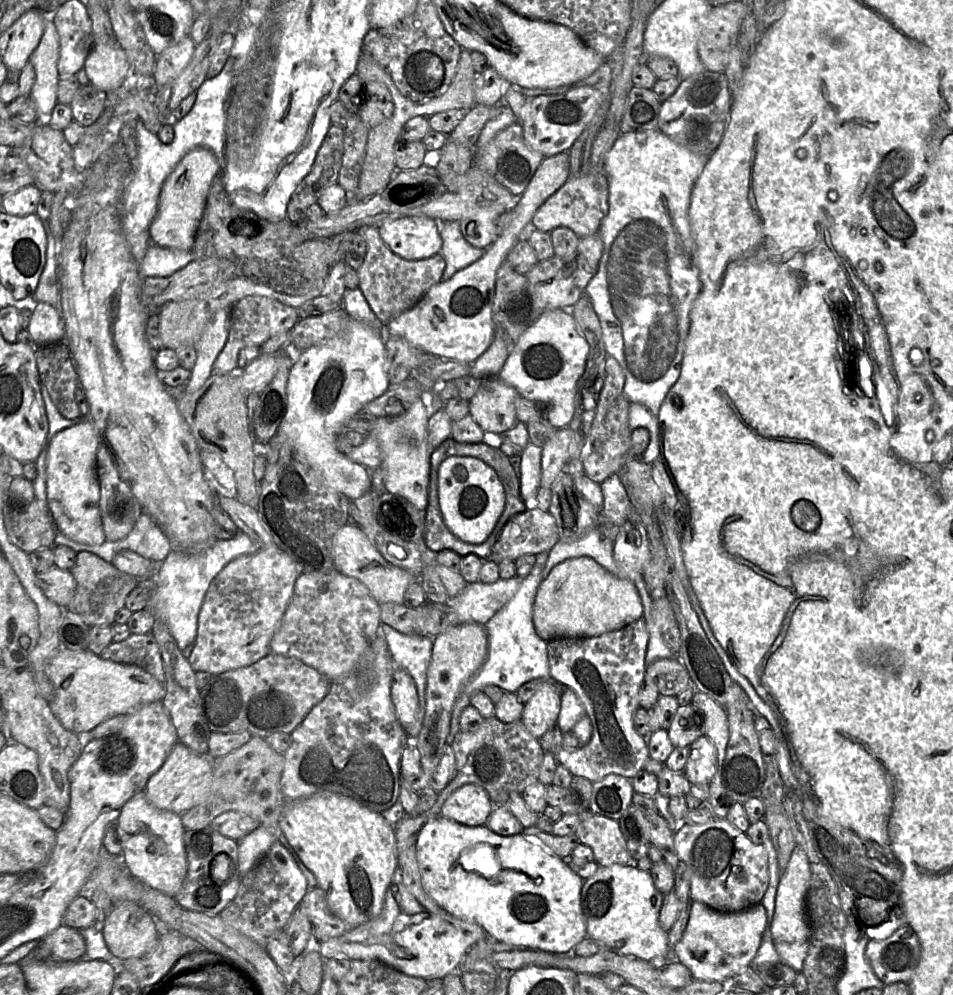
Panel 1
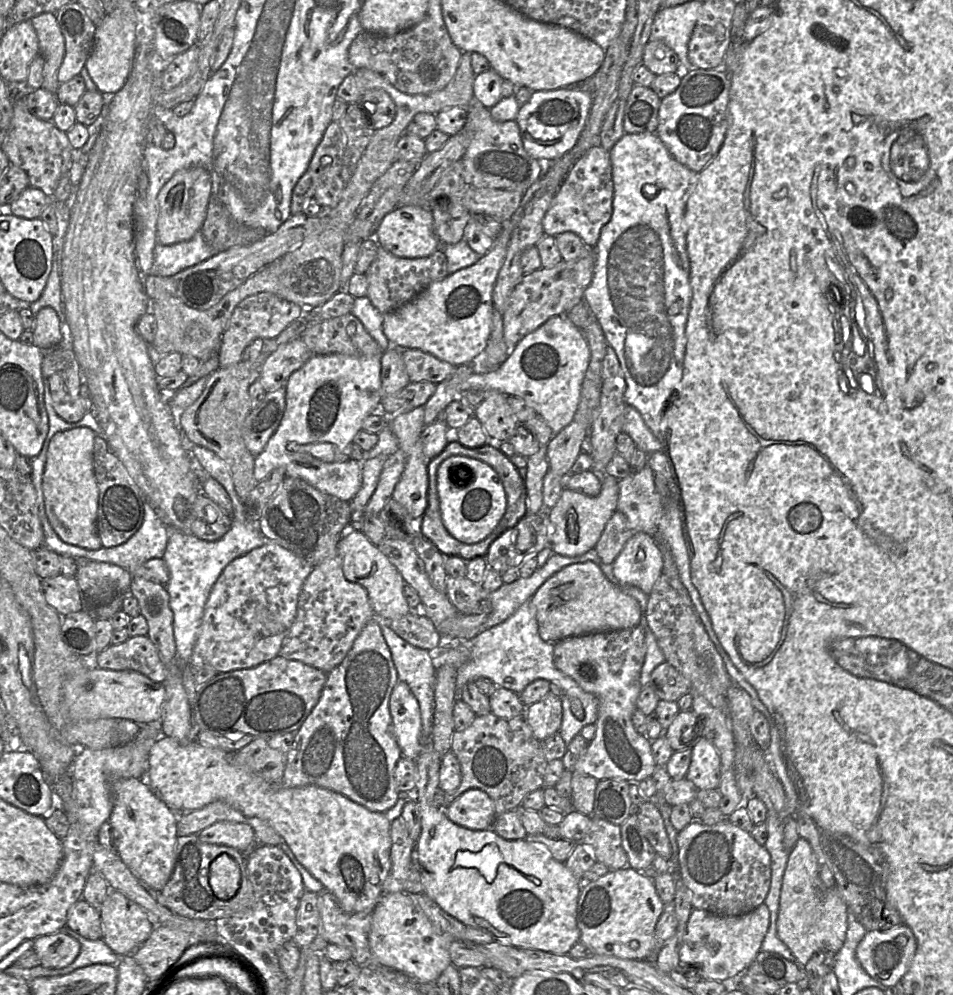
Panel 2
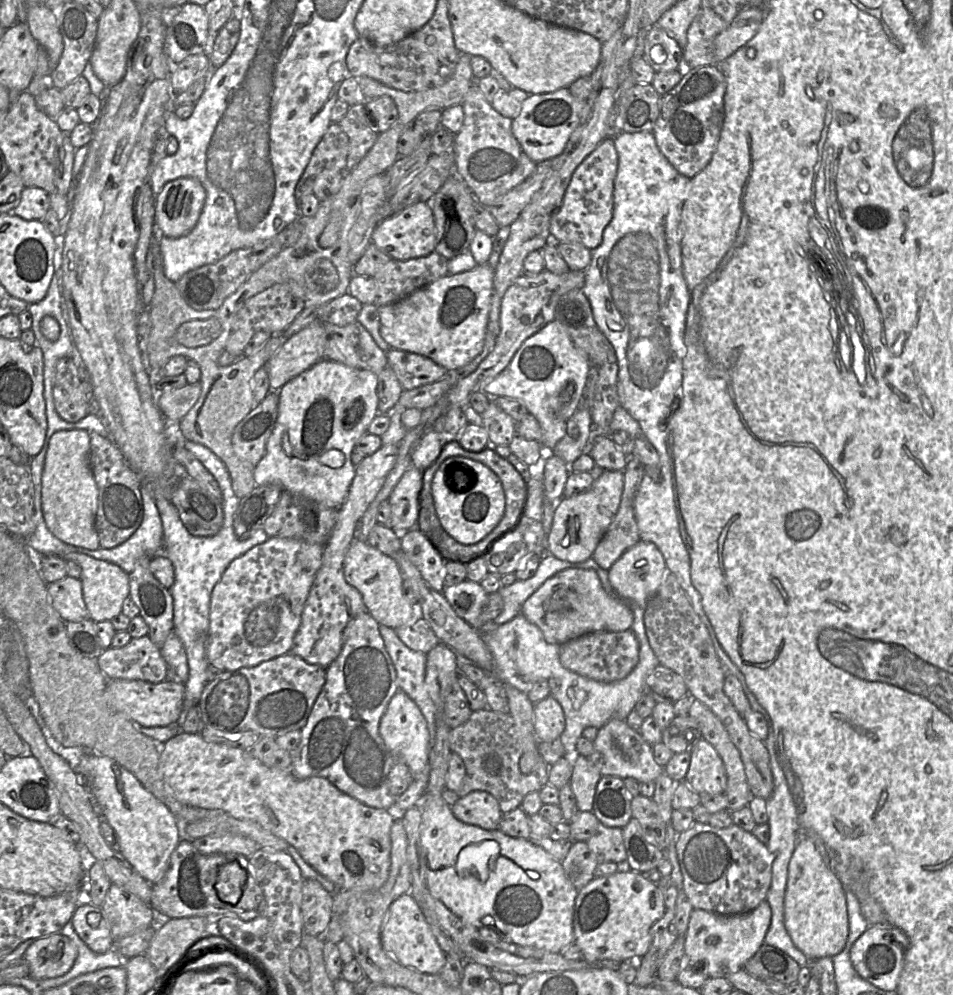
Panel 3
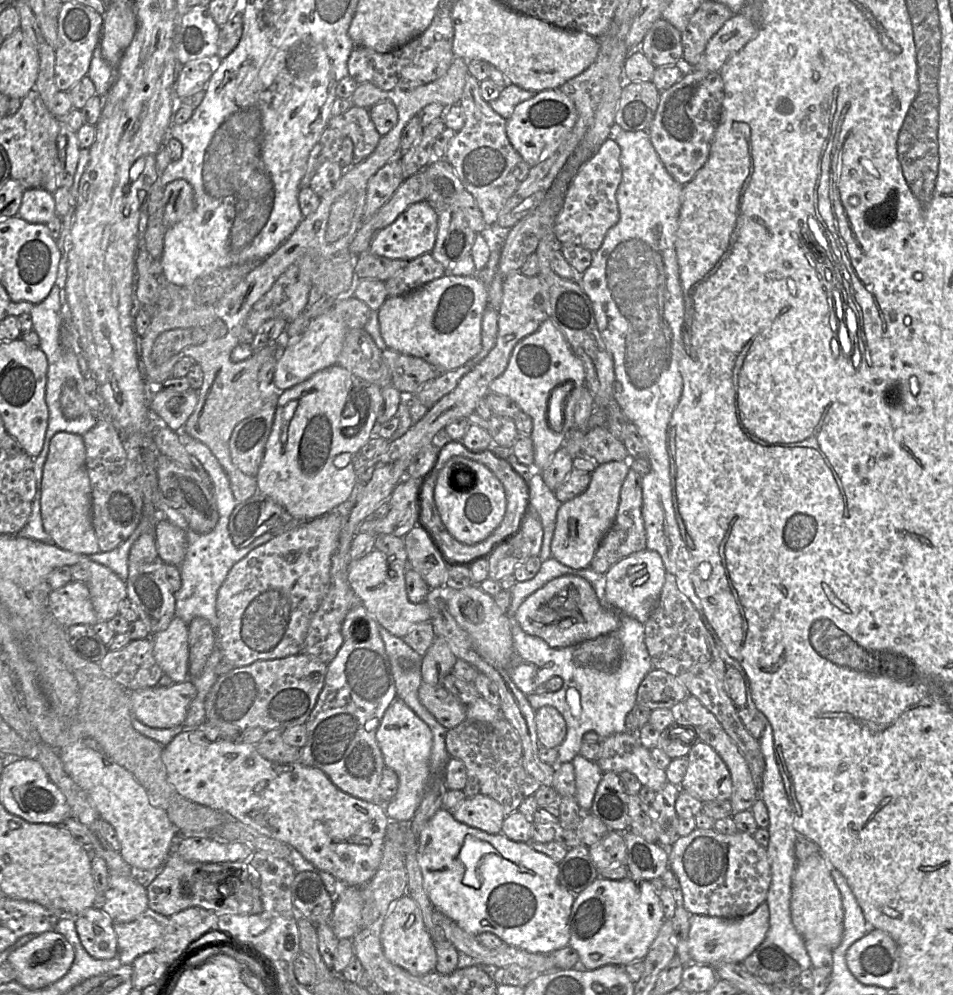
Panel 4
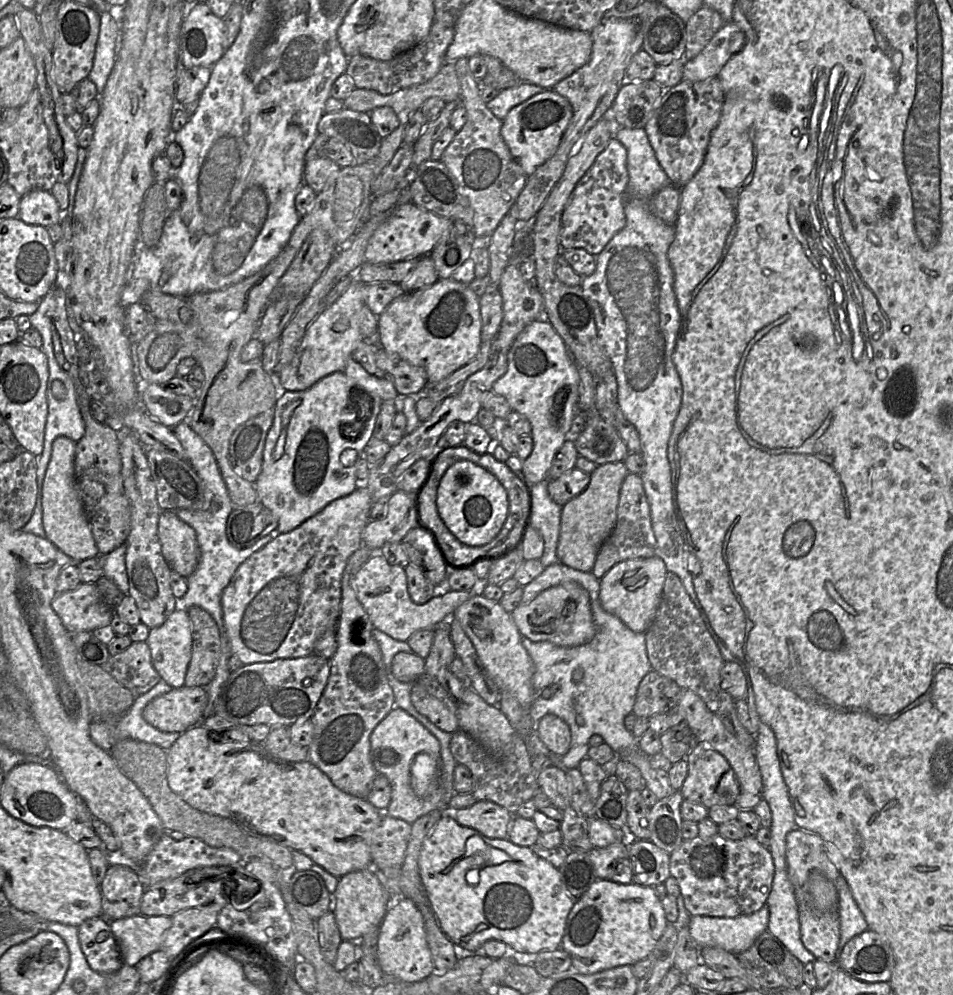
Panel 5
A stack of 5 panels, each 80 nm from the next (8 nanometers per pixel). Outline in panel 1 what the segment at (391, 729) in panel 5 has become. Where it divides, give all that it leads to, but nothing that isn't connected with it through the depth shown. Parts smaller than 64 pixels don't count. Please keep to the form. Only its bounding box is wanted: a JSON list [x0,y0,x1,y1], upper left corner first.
[390,668,419,732]

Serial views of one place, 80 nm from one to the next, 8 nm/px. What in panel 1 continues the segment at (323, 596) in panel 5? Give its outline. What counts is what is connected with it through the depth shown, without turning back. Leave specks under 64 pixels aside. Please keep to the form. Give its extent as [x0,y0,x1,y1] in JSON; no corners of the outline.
[187,547,301,675]

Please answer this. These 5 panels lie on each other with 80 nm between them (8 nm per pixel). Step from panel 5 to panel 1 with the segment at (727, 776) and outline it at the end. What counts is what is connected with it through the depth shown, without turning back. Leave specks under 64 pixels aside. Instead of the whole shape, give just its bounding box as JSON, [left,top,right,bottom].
[684,736,717,784]

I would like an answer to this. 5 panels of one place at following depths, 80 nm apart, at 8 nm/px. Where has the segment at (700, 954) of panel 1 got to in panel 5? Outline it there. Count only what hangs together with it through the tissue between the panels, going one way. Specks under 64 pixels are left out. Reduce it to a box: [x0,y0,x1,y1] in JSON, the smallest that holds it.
[689,903,769,955]

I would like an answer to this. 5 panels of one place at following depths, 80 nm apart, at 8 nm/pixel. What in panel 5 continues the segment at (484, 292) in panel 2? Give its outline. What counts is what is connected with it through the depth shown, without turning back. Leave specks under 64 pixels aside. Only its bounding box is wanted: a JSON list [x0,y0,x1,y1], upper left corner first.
[378,278,482,384]

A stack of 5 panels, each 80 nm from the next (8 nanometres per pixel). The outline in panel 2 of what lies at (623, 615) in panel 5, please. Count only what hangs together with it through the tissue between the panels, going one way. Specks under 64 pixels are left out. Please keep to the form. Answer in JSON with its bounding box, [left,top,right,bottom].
[612,532,663,595]

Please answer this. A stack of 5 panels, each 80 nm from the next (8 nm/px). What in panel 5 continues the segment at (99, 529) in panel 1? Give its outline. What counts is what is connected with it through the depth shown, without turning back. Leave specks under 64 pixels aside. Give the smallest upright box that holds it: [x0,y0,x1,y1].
[42,437,100,562]

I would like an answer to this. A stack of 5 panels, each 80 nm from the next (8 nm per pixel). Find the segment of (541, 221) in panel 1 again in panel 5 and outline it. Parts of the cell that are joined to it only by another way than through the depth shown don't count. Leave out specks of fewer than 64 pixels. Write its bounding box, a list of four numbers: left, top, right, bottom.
[561,138,628,256]

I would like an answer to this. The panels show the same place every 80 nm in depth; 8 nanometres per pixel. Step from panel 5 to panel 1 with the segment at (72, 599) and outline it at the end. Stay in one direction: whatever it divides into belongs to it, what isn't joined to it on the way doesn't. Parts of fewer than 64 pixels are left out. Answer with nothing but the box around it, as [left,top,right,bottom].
[36,565,76,609]

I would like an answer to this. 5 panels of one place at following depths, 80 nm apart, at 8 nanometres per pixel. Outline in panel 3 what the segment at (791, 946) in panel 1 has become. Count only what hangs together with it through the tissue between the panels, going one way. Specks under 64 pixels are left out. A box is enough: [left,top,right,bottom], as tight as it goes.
[784,837,848,961]

